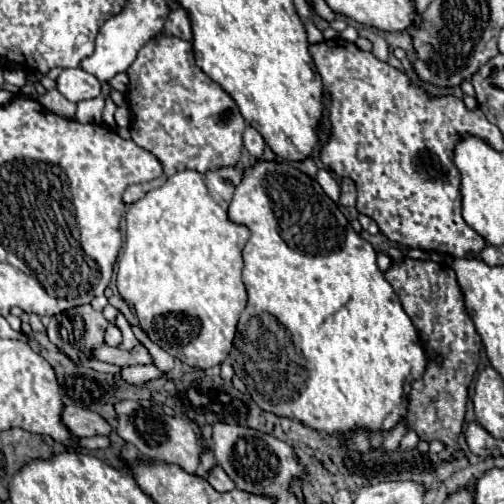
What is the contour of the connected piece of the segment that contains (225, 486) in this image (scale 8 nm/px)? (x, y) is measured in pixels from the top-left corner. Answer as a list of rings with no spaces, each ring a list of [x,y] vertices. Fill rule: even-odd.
[[[221,468],[211,470],[207,482],[209,482],[217,492],[229,492],[229,490],[235,490],[235,488],[237,488],[237,486],[233,484],[233,480],[229,480],[229,476],[227,476]]]

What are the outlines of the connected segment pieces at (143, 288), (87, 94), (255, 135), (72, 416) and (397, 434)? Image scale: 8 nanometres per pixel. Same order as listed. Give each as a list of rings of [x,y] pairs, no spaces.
[[[235,166],[206,174],[181,170],[165,180],[161,188],[155,188],[147,192],[145,198],[133,202],[125,214],[125,250],[117,270],[119,294],[127,304],[135,306],[139,326],[145,334],[173,358],[179,358],[193,368],[211,368],[229,356],[239,314],[247,304],[247,292],[241,280],[241,250],[249,238],[249,230],[231,222],[227,216],[229,200],[241,180],[243,172]]]
[[[67,68],[57,78],[57,90],[69,102],[79,102],[101,96],[101,82],[95,76],[89,76],[83,68]]]
[[[247,126],[245,132],[243,132],[243,144],[245,144],[245,148],[249,150],[249,154],[253,154],[253,156],[257,156],[257,158],[263,154],[265,140],[263,140],[263,136],[261,136],[255,128],[251,128],[251,126]]]
[[[65,406],[63,422],[77,438],[109,436],[113,432],[113,428],[107,424],[107,420],[101,414],[81,406]]]
[[[402,420],[391,432],[387,433],[382,444],[383,450],[387,452],[397,448],[405,434],[407,434],[407,423]]]

